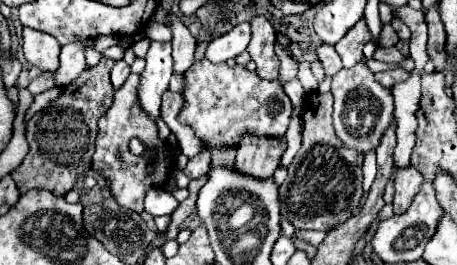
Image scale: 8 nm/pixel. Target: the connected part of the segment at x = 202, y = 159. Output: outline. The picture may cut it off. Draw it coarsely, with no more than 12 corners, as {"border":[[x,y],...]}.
{"border":[[212,149],[198,153],[188,161],[184,173],[196,179],[208,173]]}

